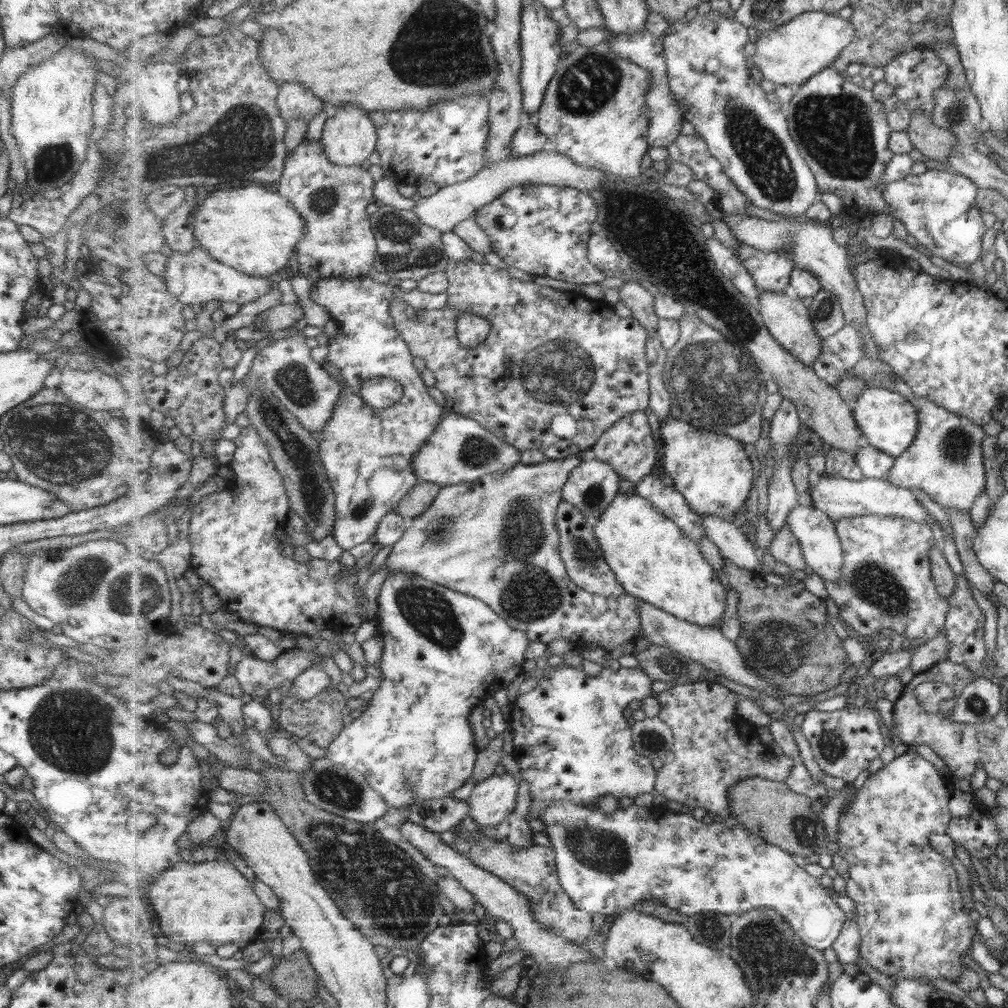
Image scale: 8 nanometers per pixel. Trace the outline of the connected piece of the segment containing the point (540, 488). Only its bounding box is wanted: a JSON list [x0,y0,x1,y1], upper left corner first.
[385,455,642,651]

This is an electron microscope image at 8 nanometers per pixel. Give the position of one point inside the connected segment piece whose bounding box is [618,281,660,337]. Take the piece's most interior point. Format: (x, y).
(640, 302)

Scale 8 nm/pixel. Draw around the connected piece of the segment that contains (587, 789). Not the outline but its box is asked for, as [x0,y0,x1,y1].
[507,662,658,818]

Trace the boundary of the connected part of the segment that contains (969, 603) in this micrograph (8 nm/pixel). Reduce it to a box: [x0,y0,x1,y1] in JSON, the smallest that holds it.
[944,574,986,673]

